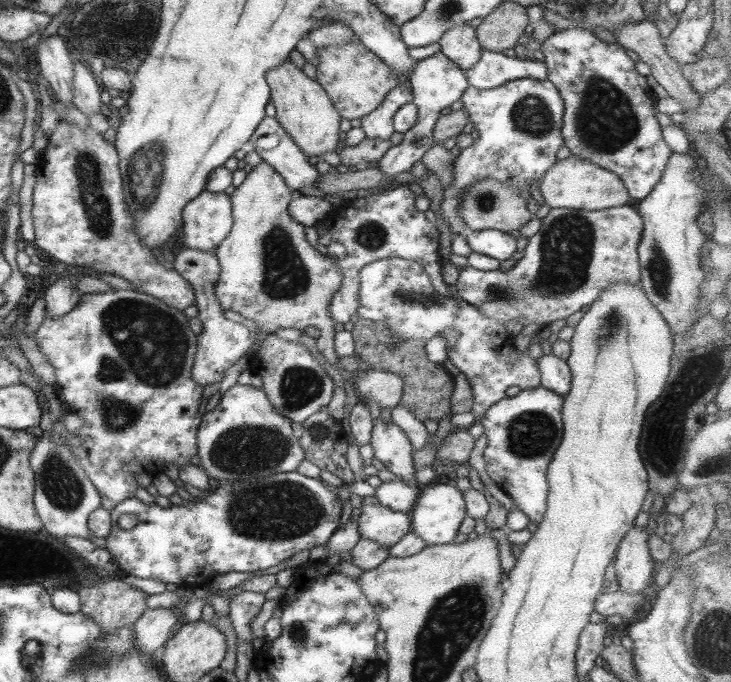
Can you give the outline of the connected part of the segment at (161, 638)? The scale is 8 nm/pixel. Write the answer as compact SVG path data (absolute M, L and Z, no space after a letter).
M174 605L166 608L145 608L140 617L133 623L133 645L139 653L153 658L152 652L164 646L172 637L171 627L180 616L175 615Z

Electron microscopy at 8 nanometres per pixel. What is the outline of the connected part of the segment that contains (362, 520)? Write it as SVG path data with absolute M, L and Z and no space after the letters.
M374 496L362 498L360 514L355 520L359 538L391 547L410 531L410 515L381 506Z

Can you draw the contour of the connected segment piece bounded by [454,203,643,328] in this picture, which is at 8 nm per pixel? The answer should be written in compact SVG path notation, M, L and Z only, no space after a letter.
M629 203L623 206L607 207L605 210L594 210L587 212L586 210L573 210L573 209L550 209L544 218L541 218L539 230L528 238L528 243L522 250L523 256L517 260L515 265L507 271L497 270L475 270L474 268L466 265L463 269L459 270L457 280L454 284L457 290L457 297L464 302L475 306L475 309L483 314L486 318L491 318L492 321L504 325L510 320L519 318L523 326L529 323L537 323L539 326L545 327L559 319L567 319L567 317L577 311L583 306L591 305L601 294L607 286L615 284L615 282L627 282L627 284L636 284L641 276L639 272L639 261L637 261L637 242L641 235L641 228L643 228L643 221L639 217L634 204Z

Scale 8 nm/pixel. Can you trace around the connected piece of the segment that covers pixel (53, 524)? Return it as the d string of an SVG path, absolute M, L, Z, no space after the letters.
M36 431L35 447L31 450L27 461L29 461L29 469L33 471L34 490L32 500L34 509L43 524L43 528L45 528L45 532L62 539L65 536L90 538L87 518L90 512L100 507L100 496L97 489L89 482L83 468L79 466L77 458L67 451L67 445L55 445L51 442L48 434Z

